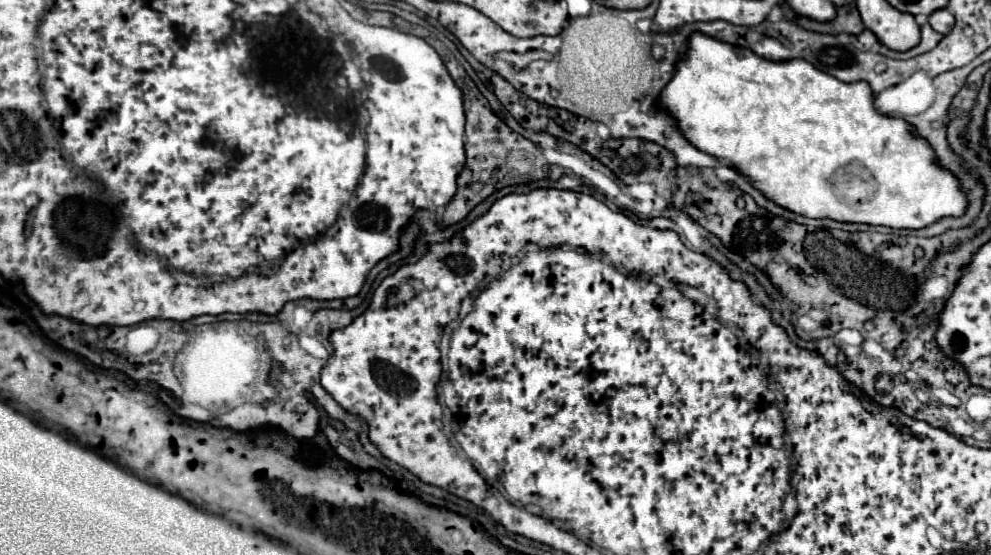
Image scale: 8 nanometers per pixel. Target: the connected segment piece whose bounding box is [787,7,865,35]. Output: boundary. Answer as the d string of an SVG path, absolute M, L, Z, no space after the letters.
M841 7L839 13L837 13L837 19L827 21L827 23L819 23L819 21L813 21L813 19L803 19L803 17L799 17L791 11L789 11L787 17L793 23L797 23L797 25L809 29L809 31L817 31L817 33L831 33L831 35L835 35L835 33L861 33L865 29L863 21L859 17L859 11L857 9L853 11L851 7L849 9Z

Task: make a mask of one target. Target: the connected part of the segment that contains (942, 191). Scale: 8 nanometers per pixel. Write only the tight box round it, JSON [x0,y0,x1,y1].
[661,33,969,229]

